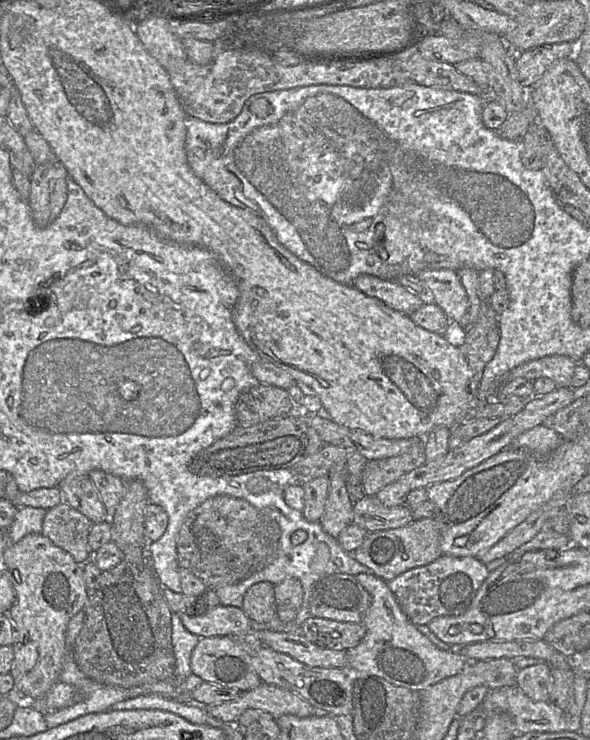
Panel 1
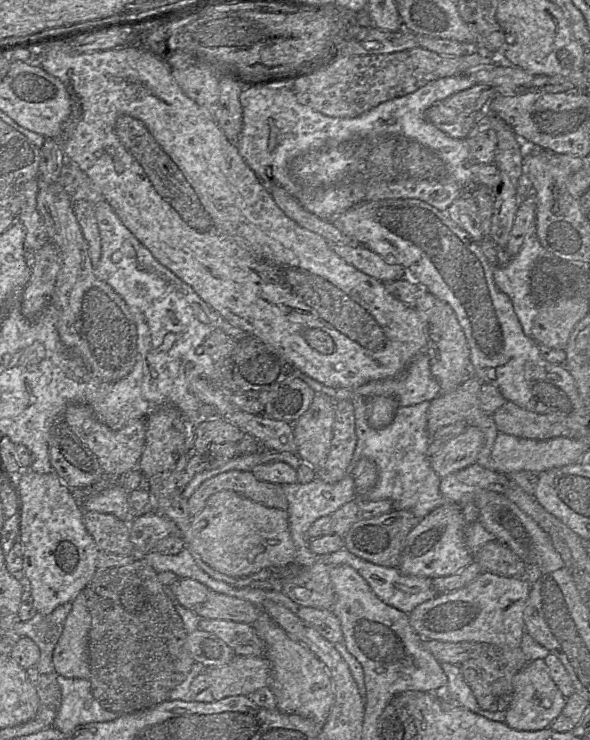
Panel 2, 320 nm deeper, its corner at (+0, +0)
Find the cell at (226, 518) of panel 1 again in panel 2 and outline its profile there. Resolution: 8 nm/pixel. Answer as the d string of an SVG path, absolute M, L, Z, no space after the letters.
M229 470L204 481L188 498L188 512L191 518L203 510L211 495L223 490L234 491L266 507L288 510L288 500L281 484L261 481L251 471Z

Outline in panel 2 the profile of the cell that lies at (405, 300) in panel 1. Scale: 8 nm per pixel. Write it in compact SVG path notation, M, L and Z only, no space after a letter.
M360 243L332 246L333 250L345 262L383 283L405 279L406 268L399 264L387 262L380 255Z

